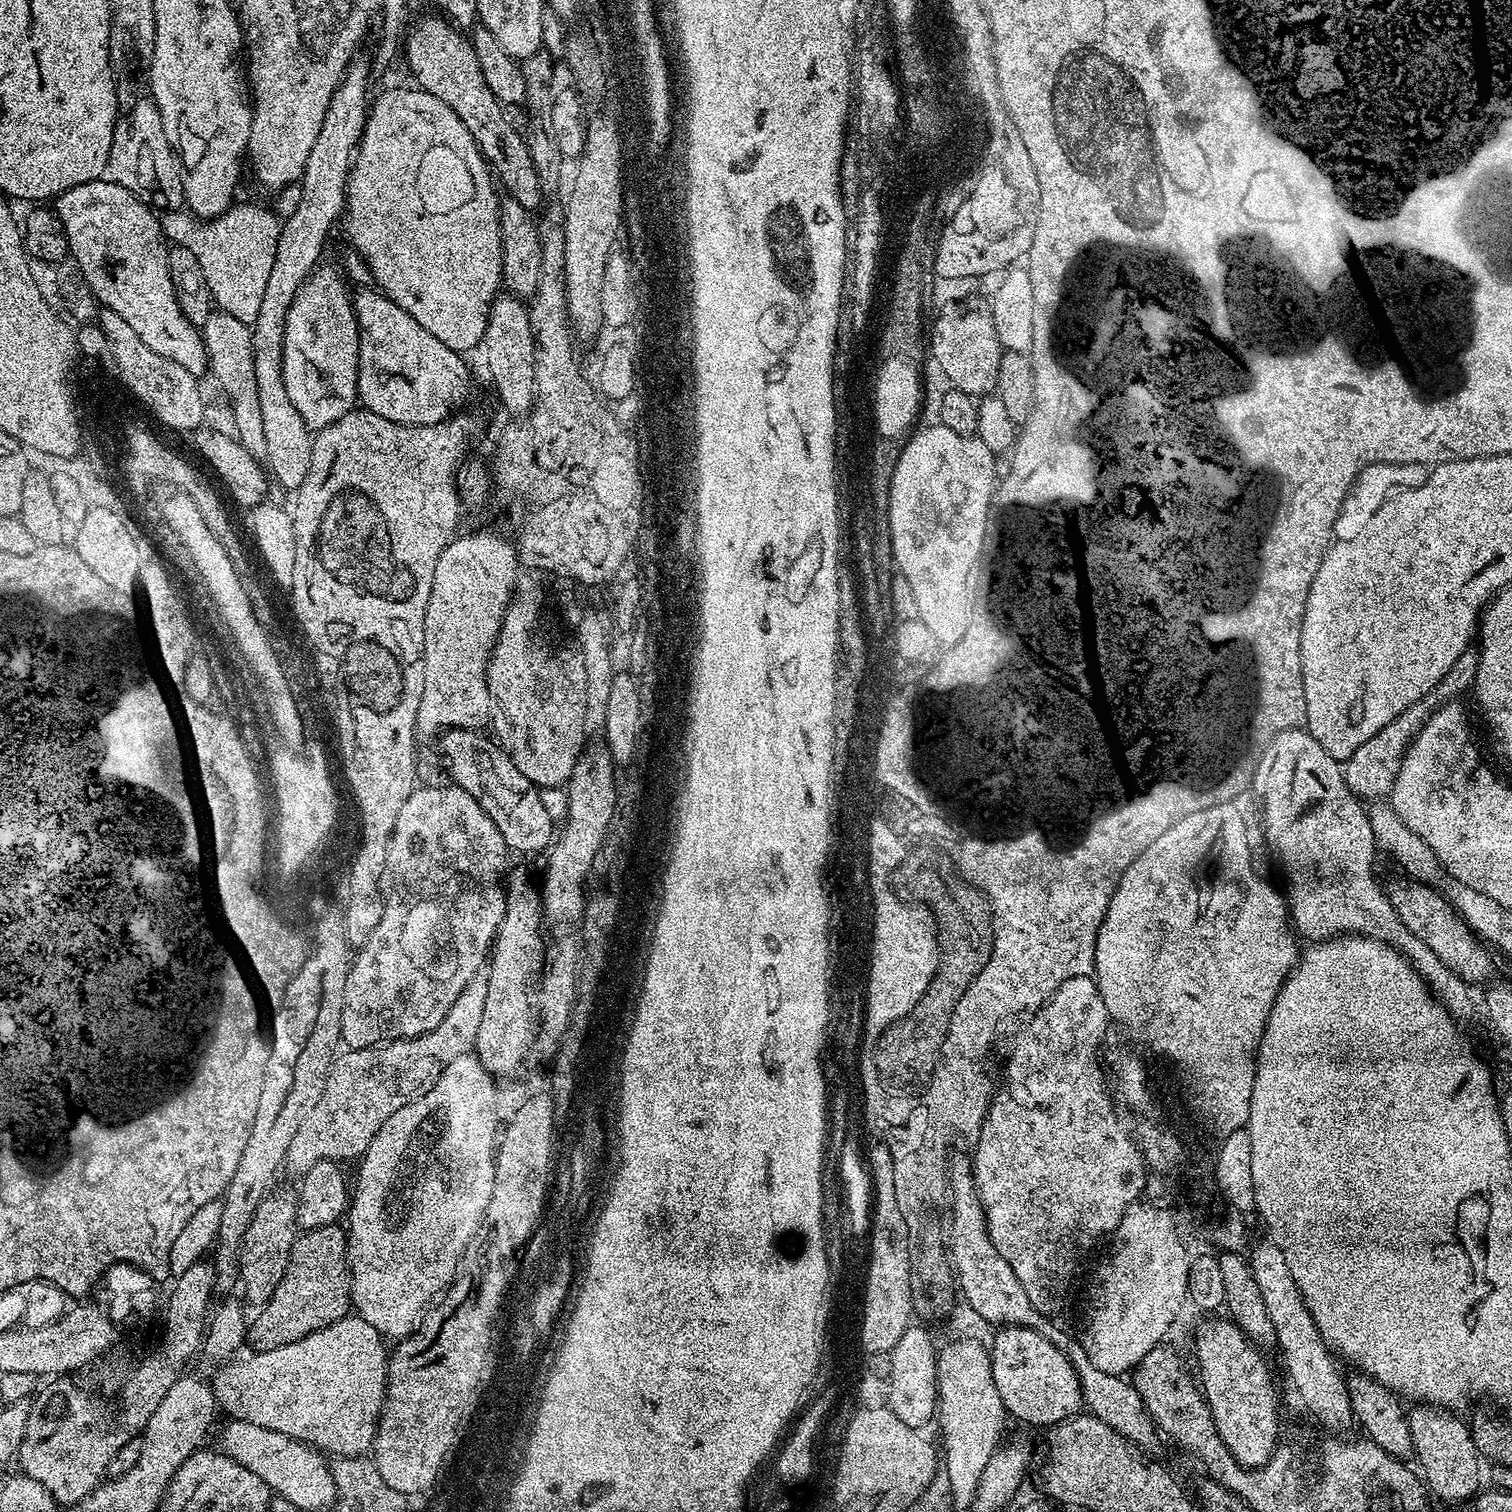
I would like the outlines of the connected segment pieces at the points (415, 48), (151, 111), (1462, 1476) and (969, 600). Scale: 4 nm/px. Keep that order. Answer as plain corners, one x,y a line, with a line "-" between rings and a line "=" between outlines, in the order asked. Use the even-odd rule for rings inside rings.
440,14
432,15
436,16
422,17
416,28
409,27
402,44
402,56
408,59
408,68
416,79
413,81
424,92
446,102
446,106
466,122
466,130
470,130
480,153
488,161
499,187
524,208
539,209
545,203
546,193
538,178
538,170
534,170
534,158
530,158
527,139
504,117
505,105
486,84
471,39
465,33
463,36
451,19
=
153,101
136,103
126,115
117,117
110,154
105,168
105,179
118,184
159,211
177,210
184,205
183,168
171,135
165,130
161,112
-
152,162
161,162
163,168
152,168
=
1417,1403
1415,1406
1407,1409
1407,1414
1414,1460
1420,1463
1418,1472
1424,1483
1428,1485
1429,1493
1431,1493
1437,1501
1449,1500
1452,1504
1458,1503
1459,1500
1469,1499
1468,1501
1471,1501
1482,1488
1482,1485
1480,1485
1480,1476
1482,1480
1482,1468
1480,1472
1482,1457
1474,1446
1471,1427
1469,1427
1465,1421
1463,1424
1463,1422
1456,1417
1459,1415
1457,1415
1455,1411
1446,1408
1437,1408
1435,1406
=
942,423
922,428
921,432
913,431
907,437
908,445
894,460
888,511
892,514
892,528
895,528
896,554
908,579
912,580
910,590
916,599
918,619
937,633
940,641
960,642
967,637
964,635
968,627
969,632
973,627
976,587
980,584
980,555
988,536
988,509
992,507
994,489
998,484
997,457
976,434
955,433

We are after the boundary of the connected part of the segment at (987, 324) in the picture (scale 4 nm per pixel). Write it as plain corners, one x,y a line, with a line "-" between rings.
973,314
967,319
935,319
934,332
929,333
930,356
937,360
947,373
953,389
960,390
973,398
993,393
1004,349
997,336
997,330
990,314

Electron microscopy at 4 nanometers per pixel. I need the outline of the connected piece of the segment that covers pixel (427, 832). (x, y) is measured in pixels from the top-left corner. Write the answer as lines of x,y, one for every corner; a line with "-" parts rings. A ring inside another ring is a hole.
455,786
447,787
417,787
410,794
410,798
406,798
402,810
398,810
398,822
388,843
386,866
379,880
382,890
382,922
378,922
378,927
370,934
368,941
359,945
357,952
360,953
357,954
356,961
355,956
351,961
346,978
346,994
342,997
340,1039
348,1048
369,1048
375,1044
384,1044
388,1040
409,1040
434,1030
434,1026
438,1026
438,1022
446,1018
450,1006
458,1002
458,994
462,994
462,990
466,990
468,983
481,971
491,944
496,939
496,931
506,910
502,881
506,876
504,863
507,862
508,856
510,857
510,849
506,846
498,826
494,826
490,814
486,814
486,810
482,810
482,806
478,806
478,802
474,802
474,798
466,794
466,790

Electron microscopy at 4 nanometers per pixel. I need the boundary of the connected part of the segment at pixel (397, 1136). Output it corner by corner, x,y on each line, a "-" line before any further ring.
475,1054
454,1058
454,1062
450,1062
450,1066
442,1070
438,1082
434,1082
434,1086
430,1086
430,1090
422,1094
422,1098
414,1098
414,1102
402,1106
402,1110
390,1114
390,1118
382,1122
382,1130
374,1134
374,1142
370,1142
363,1156
359,1157
360,1173
356,1176
356,1184
354,1180
354,1191
351,1193
350,1207
346,1213
348,1268
352,1271
352,1308
385,1338
391,1336
403,1338
415,1332
433,1301
451,1285
453,1280
457,1279
459,1272
456,1271
459,1270
460,1264
462,1268
462,1261
483,1225
486,1206
490,1204
490,1194
494,1192
494,1166
498,1147
496,1084
497,1081
486,1071

